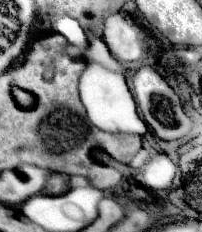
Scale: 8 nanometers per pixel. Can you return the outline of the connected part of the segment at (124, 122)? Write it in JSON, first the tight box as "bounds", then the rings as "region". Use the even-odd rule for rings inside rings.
{"bounds":[80,63,148,135],"region":[[[98,63],[86,65],[86,79],[80,79],[80,99],[88,111],[88,119],[102,131],[136,133],[136,135],[144,135],[148,131],[146,123],[136,113],[136,103],[128,91],[126,79],[118,73],[104,69]]]}

